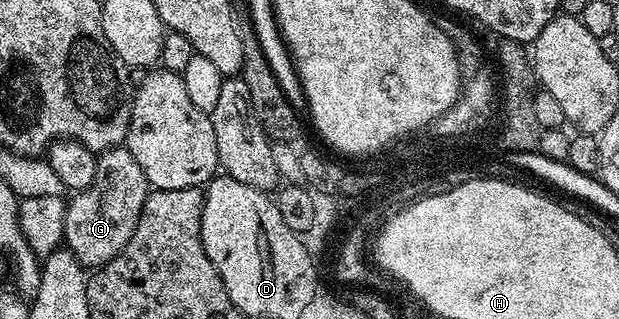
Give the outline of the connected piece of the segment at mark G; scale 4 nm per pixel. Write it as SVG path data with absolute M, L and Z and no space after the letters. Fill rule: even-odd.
M127 147L110 148L106 152L99 153L96 157L97 176L93 184L84 191L77 191L67 201L65 210L65 228L63 243L69 252L76 255L79 264L83 264L85 269L95 270L103 266L106 262L118 255L130 242L134 230L138 226L138 218L142 214L142 206L146 202L150 191L150 185L146 174L142 174L142 166L134 162L134 158L128 152Z

